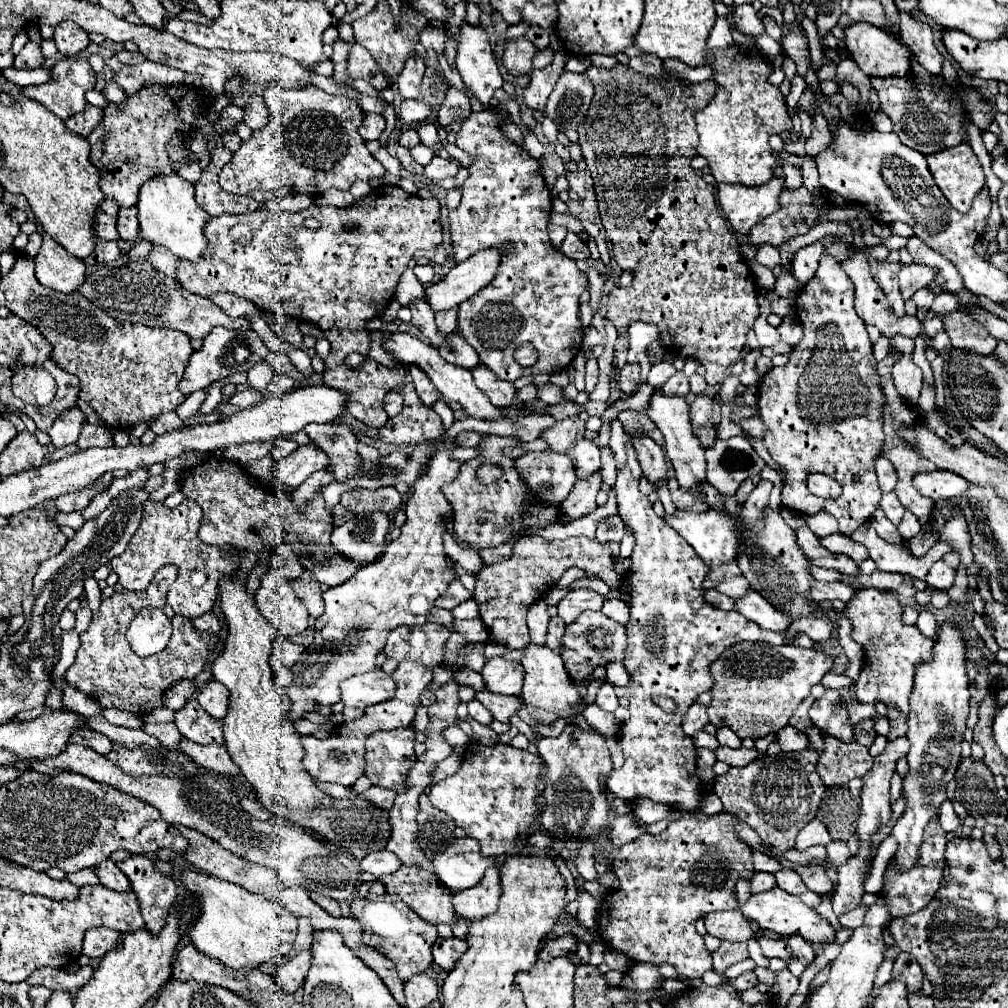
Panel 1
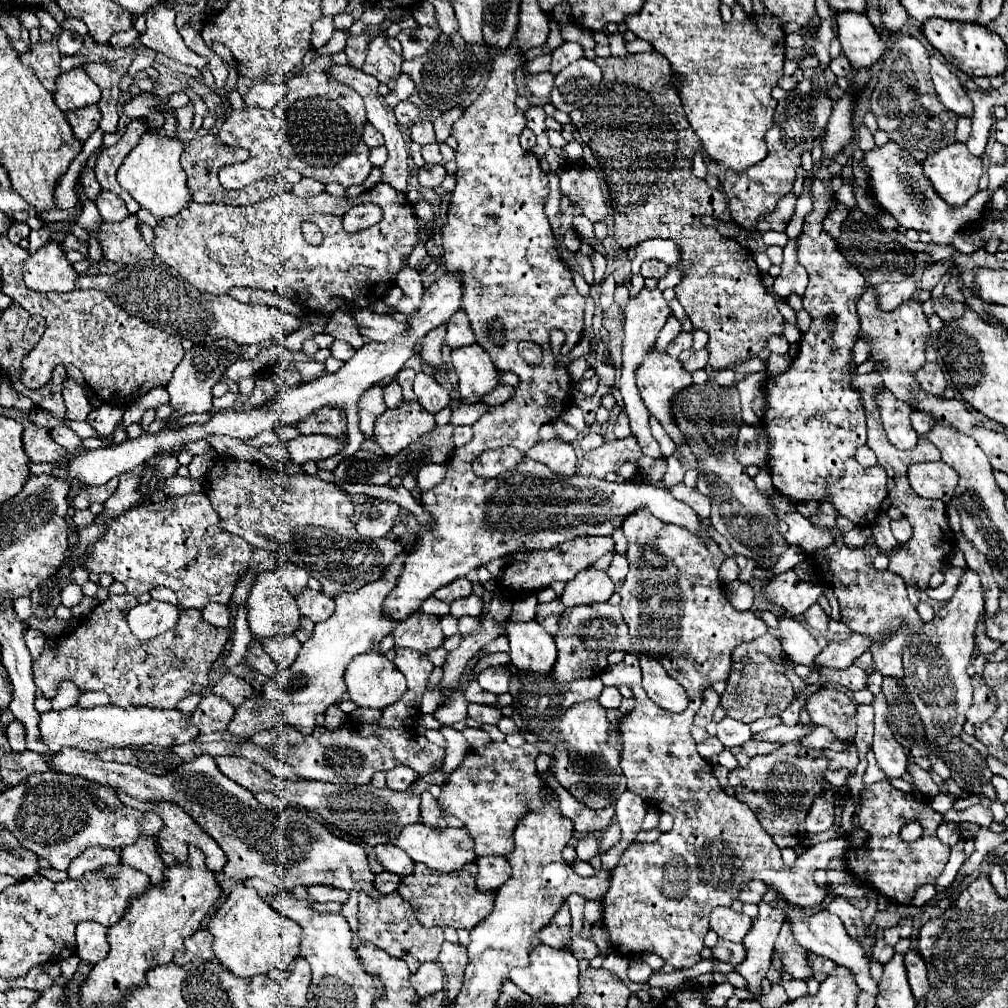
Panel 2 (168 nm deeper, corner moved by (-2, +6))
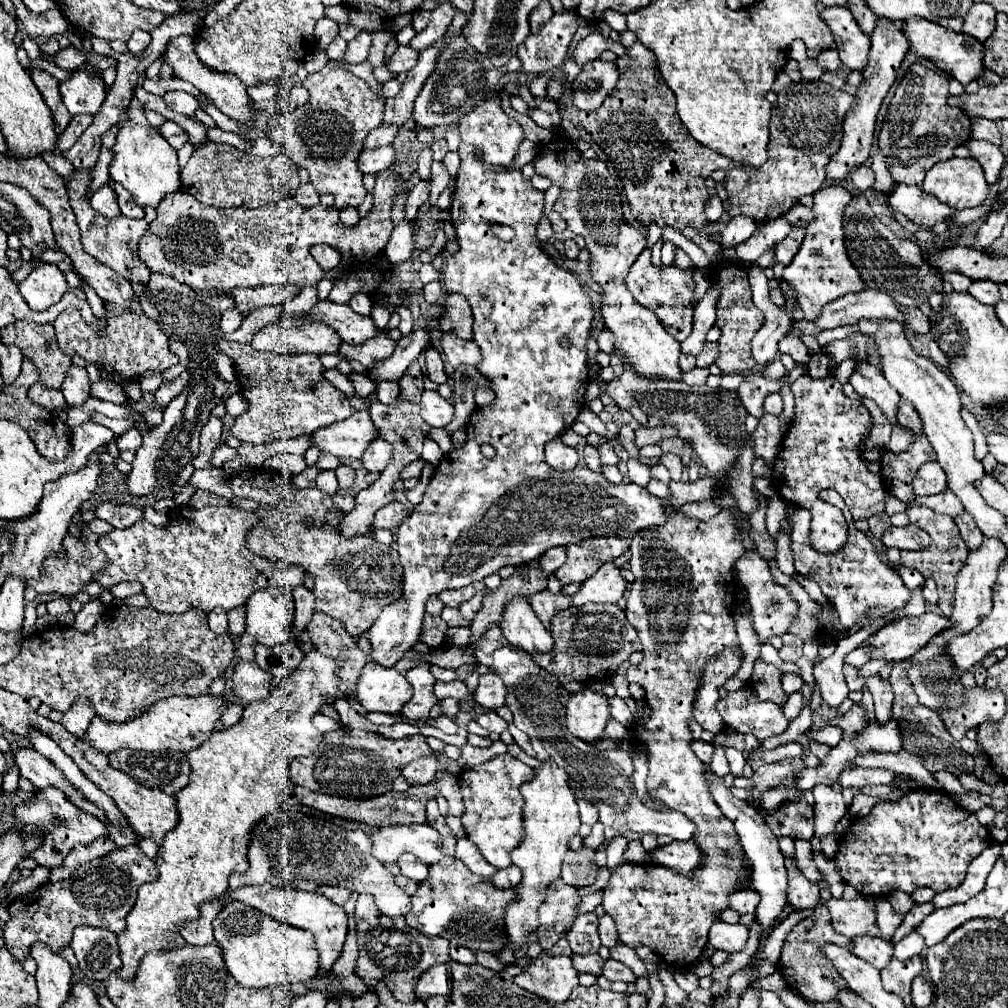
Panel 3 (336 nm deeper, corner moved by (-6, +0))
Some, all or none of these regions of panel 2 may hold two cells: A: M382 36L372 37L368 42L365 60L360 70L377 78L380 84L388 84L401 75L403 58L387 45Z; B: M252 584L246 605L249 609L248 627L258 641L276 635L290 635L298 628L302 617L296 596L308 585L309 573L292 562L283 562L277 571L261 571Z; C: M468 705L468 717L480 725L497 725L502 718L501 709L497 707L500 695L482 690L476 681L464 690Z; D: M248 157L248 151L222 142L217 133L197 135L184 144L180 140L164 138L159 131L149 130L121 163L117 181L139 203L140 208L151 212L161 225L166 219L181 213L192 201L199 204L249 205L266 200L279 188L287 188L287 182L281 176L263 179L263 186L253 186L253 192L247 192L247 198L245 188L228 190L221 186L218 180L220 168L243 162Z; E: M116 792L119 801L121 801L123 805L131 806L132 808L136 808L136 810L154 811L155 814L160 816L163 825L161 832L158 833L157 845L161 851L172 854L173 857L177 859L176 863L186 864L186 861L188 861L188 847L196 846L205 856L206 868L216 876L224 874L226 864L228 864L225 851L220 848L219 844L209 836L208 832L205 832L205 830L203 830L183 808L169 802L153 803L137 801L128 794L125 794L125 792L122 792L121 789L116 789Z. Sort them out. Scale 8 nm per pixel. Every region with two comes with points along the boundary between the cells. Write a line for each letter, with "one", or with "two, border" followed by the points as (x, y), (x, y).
A: one
B: two, border (277, 571), (286, 589), (295, 597)
C: two, border (469, 703), (483, 703), (496, 705)
D: two, border (184, 144), (179, 161), (186, 174), (186, 185), (191, 191), (193, 200)
E: one

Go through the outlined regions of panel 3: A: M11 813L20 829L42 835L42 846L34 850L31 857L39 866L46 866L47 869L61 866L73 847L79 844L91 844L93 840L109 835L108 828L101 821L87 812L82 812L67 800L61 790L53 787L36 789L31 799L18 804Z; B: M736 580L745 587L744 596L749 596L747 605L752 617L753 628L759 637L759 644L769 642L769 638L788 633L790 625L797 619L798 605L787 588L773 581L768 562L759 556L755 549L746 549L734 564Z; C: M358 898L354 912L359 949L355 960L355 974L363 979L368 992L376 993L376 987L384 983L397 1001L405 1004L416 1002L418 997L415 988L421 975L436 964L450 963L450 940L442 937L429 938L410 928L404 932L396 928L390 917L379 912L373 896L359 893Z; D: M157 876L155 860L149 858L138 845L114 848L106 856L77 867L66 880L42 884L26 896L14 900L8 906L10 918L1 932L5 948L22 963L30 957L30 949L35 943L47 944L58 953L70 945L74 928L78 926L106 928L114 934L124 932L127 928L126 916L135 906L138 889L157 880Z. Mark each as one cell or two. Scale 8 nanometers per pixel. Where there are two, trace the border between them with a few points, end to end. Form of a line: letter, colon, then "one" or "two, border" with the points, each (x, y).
A: one
B: one
C: one
D: one

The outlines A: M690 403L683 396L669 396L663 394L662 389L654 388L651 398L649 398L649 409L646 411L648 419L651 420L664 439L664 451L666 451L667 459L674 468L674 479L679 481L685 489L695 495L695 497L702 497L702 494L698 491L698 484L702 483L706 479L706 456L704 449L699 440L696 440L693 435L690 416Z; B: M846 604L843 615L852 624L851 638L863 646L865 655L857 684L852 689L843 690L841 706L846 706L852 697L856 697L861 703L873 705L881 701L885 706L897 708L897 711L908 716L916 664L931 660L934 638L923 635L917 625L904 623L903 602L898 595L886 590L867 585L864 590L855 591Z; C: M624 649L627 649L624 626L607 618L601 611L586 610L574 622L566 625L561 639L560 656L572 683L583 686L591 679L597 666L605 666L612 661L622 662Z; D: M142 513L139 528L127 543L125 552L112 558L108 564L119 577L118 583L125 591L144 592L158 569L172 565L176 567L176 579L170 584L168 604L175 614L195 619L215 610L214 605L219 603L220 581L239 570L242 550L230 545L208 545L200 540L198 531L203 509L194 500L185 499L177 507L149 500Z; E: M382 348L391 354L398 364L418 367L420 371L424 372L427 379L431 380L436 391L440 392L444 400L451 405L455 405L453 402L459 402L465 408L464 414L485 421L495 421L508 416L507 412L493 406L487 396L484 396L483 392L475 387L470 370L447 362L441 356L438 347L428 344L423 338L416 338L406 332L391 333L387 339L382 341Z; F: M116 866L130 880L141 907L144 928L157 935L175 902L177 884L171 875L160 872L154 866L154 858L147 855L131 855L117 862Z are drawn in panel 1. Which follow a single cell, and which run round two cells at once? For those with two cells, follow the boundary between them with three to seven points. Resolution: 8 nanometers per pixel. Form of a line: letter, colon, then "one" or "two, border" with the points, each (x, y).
A: one
B: one
C: one
D: one
E: one
F: one

